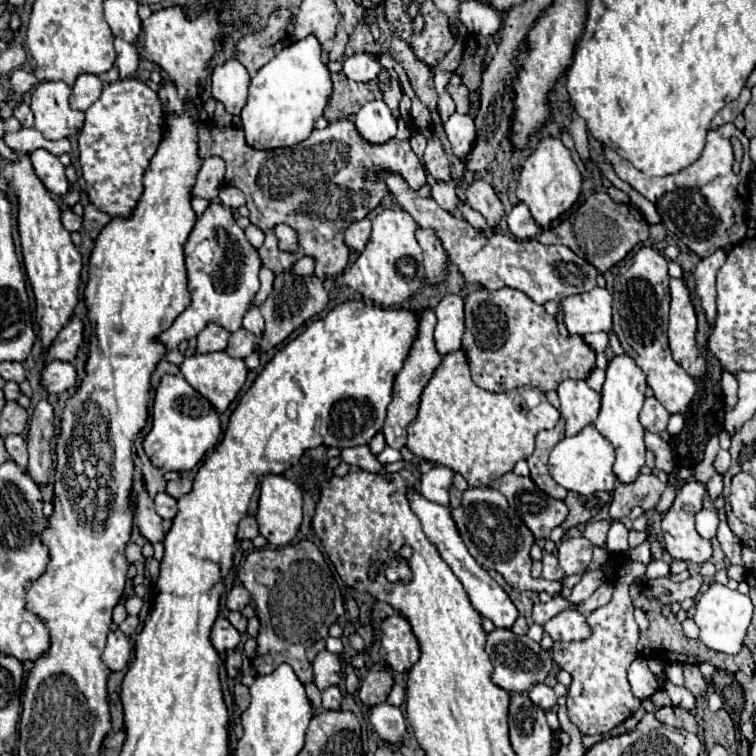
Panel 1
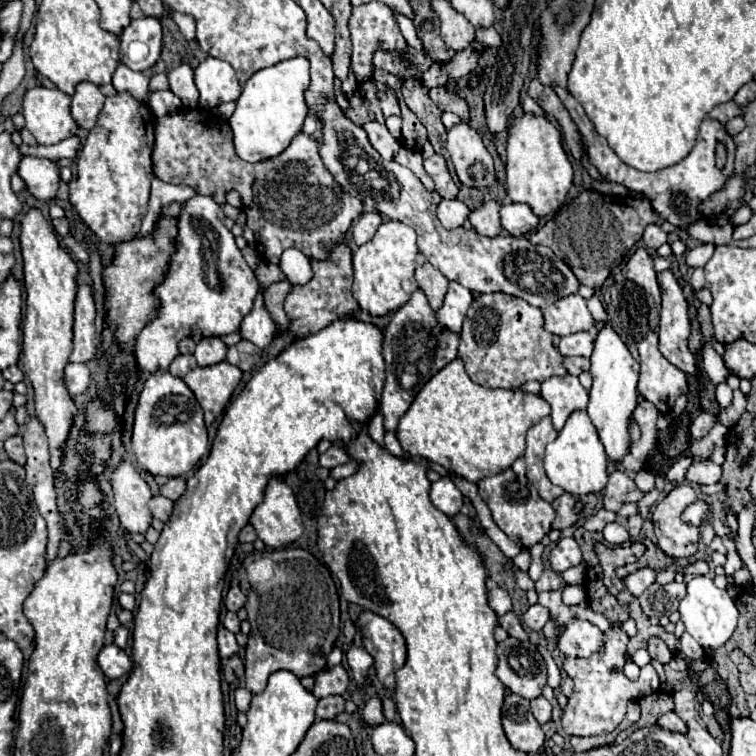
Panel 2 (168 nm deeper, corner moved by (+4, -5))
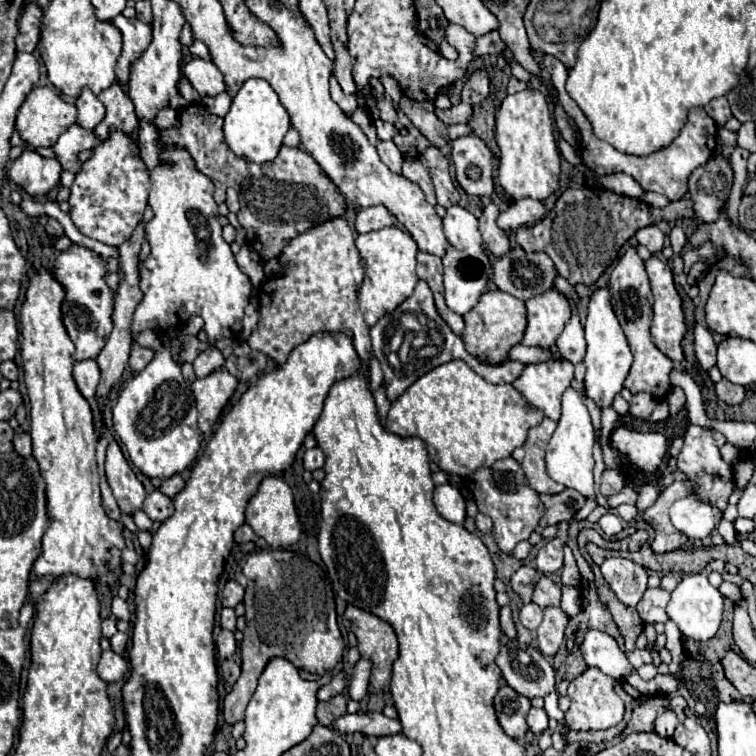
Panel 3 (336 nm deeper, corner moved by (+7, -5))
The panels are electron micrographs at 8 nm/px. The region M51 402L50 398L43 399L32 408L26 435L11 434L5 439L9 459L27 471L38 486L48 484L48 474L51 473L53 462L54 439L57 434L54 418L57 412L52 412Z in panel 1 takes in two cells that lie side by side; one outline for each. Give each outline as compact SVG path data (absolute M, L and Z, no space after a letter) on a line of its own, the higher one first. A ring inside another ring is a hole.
M50 398L43 399L35 408L32 408L32 416L27 423L25 435L29 459L25 471L38 486L48 484L48 474L51 473L50 468L52 468L53 462L54 439L57 434L54 418L57 412L52 412L51 402Z
M11 434L6 437L5 448L9 459L14 460L22 470L25 470L29 462L25 435Z

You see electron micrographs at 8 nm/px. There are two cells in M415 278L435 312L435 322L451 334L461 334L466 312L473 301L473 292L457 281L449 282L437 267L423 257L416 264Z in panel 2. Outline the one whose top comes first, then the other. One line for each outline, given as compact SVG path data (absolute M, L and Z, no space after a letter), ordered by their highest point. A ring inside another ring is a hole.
M420 257L416 264L415 278L418 287L426 295L428 304L436 312L442 306L443 299L445 299L449 279L423 257Z
M457 281L449 282L443 304L435 312L435 322L438 322L443 330L448 330L451 334L461 334L463 321L472 304L473 296L473 292Z

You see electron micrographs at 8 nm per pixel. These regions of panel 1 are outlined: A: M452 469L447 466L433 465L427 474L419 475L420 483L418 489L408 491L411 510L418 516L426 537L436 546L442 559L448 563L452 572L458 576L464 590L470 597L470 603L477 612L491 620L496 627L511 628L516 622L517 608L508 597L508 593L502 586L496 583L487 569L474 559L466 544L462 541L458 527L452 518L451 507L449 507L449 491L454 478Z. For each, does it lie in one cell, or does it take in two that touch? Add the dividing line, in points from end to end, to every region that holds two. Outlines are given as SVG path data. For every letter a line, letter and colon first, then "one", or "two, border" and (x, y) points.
A: two, border (417, 489), (423, 497), (448, 507)

